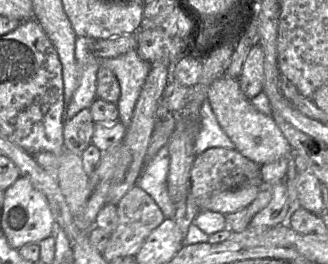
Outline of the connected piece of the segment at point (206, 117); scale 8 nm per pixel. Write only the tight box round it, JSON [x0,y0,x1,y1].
[194,100,235,155]

